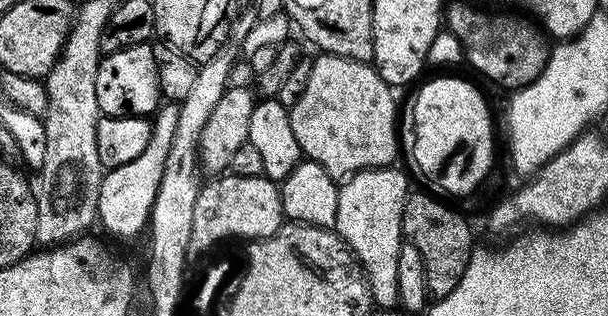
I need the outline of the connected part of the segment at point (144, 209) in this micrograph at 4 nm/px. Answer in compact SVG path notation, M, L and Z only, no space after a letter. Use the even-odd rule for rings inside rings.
M163 102L151 120L148 146L136 159L103 174L98 196L98 218L112 234L132 237L145 230L162 181L166 158L172 147L180 106L177 102Z

